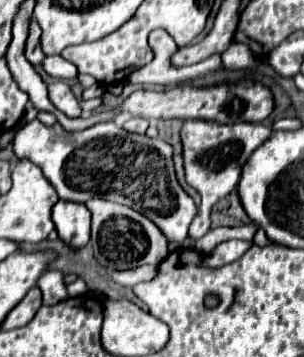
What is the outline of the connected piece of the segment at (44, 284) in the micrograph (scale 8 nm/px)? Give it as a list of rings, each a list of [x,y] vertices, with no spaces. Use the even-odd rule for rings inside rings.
[[[49,271],[47,275],[41,275],[37,287],[43,291],[43,305],[55,305],[67,299],[63,275],[59,271]]]

